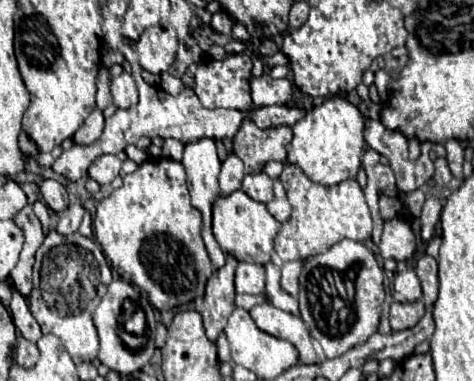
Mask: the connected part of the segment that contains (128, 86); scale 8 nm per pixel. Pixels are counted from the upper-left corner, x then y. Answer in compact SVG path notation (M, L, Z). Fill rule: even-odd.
M121 73L111 81L111 97L113 105L119 109L129 109L137 105L137 87L129 73Z

